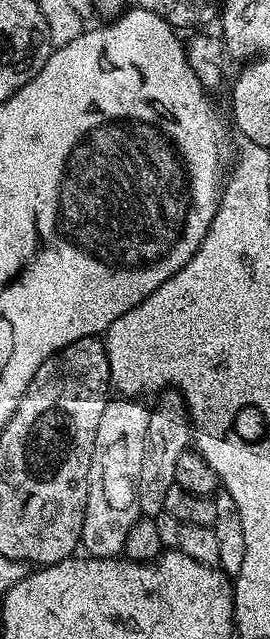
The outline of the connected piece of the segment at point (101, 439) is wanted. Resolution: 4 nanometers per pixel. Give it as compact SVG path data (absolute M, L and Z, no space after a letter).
M117 396L105 403L103 417L99 419L99 432L95 432L95 452L91 452L91 472L87 488L87 508L83 516L81 546L91 558L115 558L125 549L127 532L136 524L141 509L137 503L137 481L143 468L143 452L147 448L149 427L148 405L129 396Z

